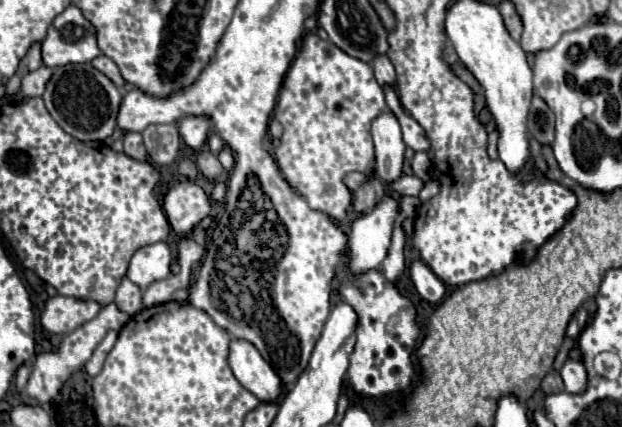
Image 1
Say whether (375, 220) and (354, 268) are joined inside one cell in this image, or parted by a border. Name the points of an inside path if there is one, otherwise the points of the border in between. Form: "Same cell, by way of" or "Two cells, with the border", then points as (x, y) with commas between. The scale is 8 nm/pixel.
Same cell, by way of (369, 243)

